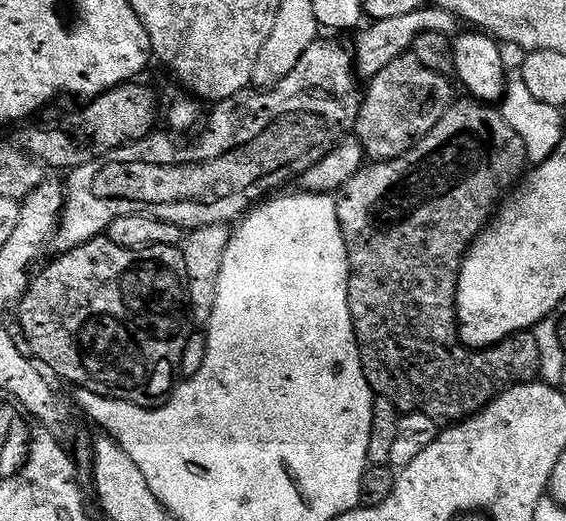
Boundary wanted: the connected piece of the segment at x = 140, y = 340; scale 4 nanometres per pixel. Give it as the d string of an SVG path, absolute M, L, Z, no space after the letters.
M100 237L89 240L83 247L62 252L58 257L55 257L59 259L53 260L36 279L34 276L30 280L29 290L23 295L17 307L19 327L27 334L27 343L31 346L32 351L30 354L48 372L56 371L65 382L72 383L75 389L92 391L110 399L120 399L126 403L148 409L160 406L172 394L173 388L176 386L177 378L175 379L175 375L180 374L181 353L185 353L187 339L193 330L193 320L189 310L191 296L187 293L187 271L183 255L176 255L178 248L178 246L156 247L151 251L148 247L142 247L140 251L134 251L133 249L121 249L121 245L113 245L113 241Z

